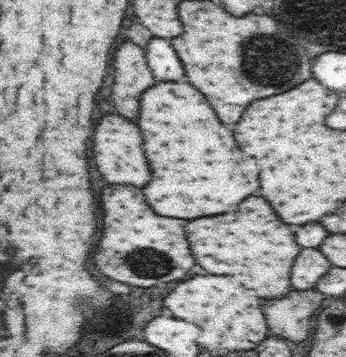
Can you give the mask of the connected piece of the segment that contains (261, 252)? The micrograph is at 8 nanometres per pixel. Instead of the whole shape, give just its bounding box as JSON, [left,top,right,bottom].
[185,198,299,298]

